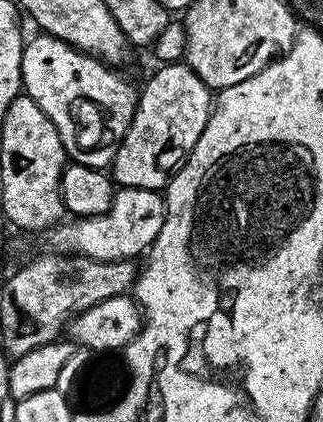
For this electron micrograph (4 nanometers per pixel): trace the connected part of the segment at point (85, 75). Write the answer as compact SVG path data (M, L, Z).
M35 35L39 36L32 40L30 37L23 45L22 91L33 98L33 102L45 110L53 126L57 126L63 149L74 163L100 170L114 165L117 150L135 113L137 88L102 60L80 52L55 36Z

